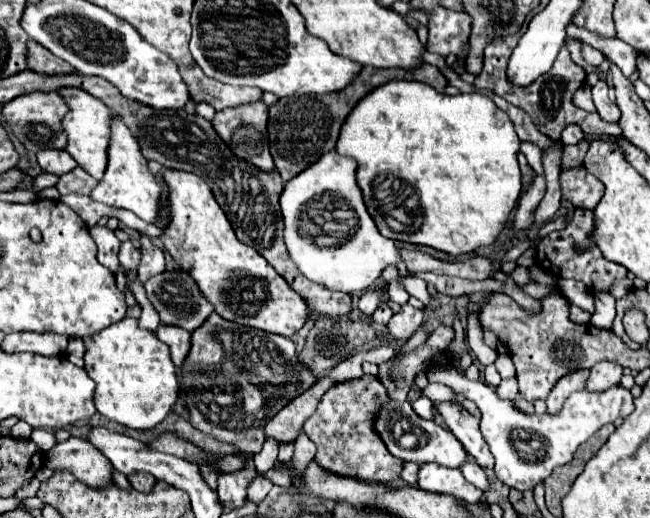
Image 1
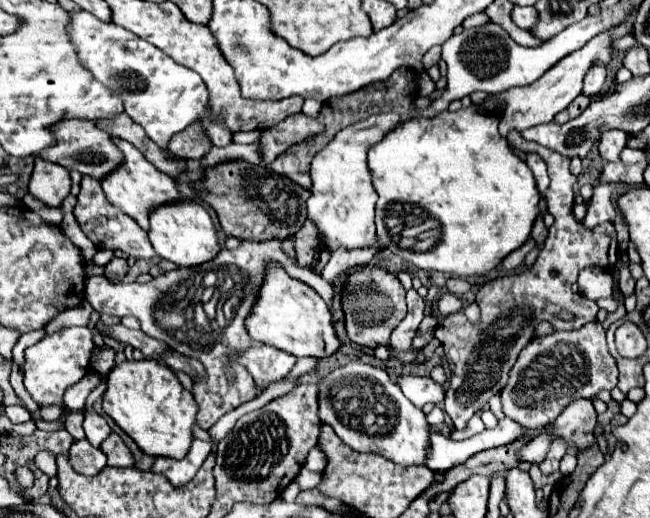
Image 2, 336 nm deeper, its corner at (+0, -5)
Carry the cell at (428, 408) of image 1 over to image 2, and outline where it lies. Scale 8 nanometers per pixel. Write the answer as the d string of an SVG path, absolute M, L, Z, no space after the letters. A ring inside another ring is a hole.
M481 413L475 414L470 420L468 425L465 429L459 430L454 429L453 432L451 432L451 438L453 440L465 440L465 438L470 438L477 434L477 432L481 432L485 426L483 426L483 422L481 420Z

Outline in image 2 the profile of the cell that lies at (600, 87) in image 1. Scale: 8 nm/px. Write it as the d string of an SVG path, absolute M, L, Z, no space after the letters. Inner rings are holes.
M595 64L587 76L585 76L585 86L583 86L583 94L591 96L591 94L599 94L605 88L605 66L603 64Z

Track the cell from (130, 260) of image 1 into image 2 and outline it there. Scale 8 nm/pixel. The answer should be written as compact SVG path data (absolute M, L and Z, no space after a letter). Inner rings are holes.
M113 258L105 266L105 276L111 280L121 280L127 276L127 272L129 272L129 262L125 258Z

